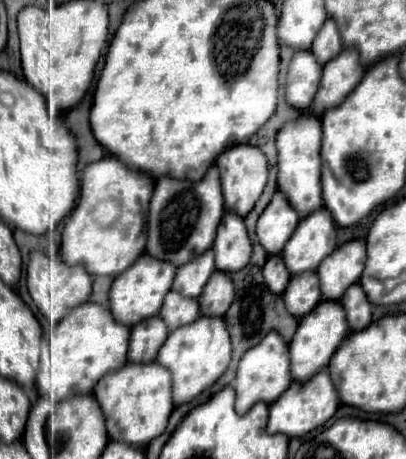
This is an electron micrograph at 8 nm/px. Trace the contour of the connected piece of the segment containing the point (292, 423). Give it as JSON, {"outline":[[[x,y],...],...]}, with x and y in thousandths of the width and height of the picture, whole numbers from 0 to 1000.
{"outline":[[[803,806],[783,810],[773,828],[759,828],[754,837],[724,832],[675,880],[665,880],[665,915],[660,915],[660,941],[665,946],[700,946],[709,954],[749,950],[788,928],[798,928],[823,898],[833,893],[833,854],[813,828],[813,815]]]}

